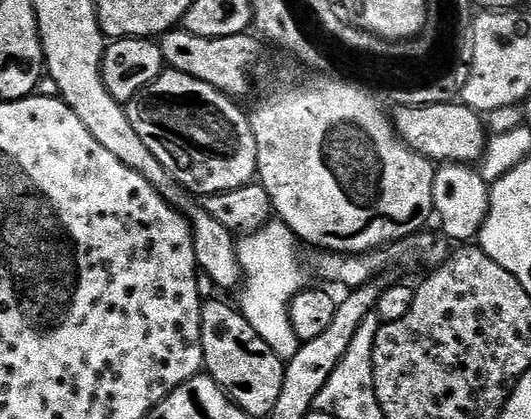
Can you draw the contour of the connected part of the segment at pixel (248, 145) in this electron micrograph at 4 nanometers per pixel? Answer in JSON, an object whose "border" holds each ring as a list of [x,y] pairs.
{"border":[[[170,69],[126,103],[128,119],[142,136],[142,144],[158,156],[185,191],[203,196],[251,186],[257,177],[258,140],[254,140],[249,115],[236,106],[218,88]]]}

